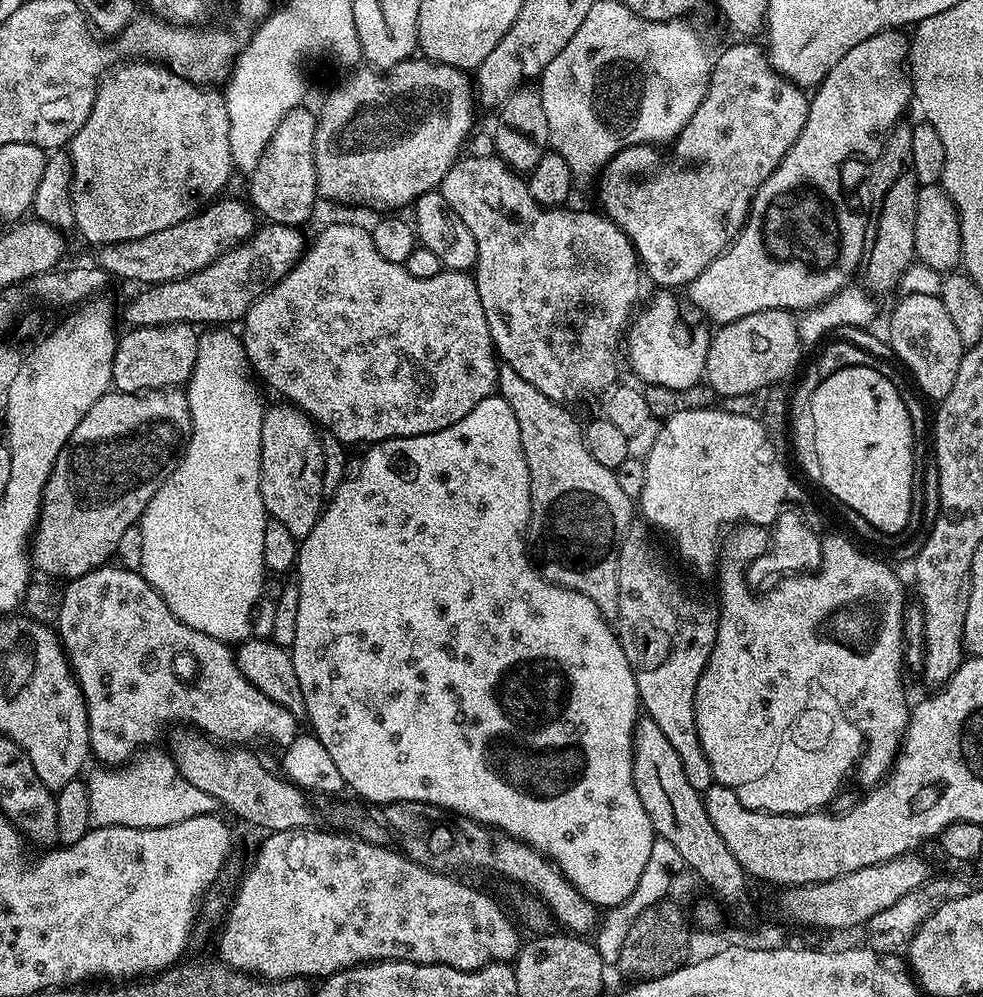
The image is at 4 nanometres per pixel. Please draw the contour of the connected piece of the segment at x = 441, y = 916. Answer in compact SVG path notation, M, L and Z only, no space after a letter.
M313 826L310 828L299 828L293 832L269 832L263 838L264 841L260 844L260 849L256 852L256 857L252 860L252 865L248 868L248 873L244 876L244 881L240 884L240 889L236 892L236 902L232 906L232 913L228 916L228 921L224 924L224 933L220 936L220 952L218 952L219 959L223 960L225 964L236 968L239 972L247 972L256 978L263 978L265 980L289 980L290 978L313 978L312 976L320 976L319 978L327 978L336 972L341 972L347 968L355 968L357 964L370 964L377 960L405 960L406 962L414 962L415 964L448 964L452 968L457 968L463 972L475 972L486 967L488 964L499 964L501 962L512 962L516 959L516 953L522 947L522 939L516 933L516 928L512 925L512 920L487 896L484 892L479 892L476 888L471 888L468 884L463 884L463 879L457 878L455 875L447 872L435 872L426 866L422 866L418 862L414 862L403 852L397 850L395 847L388 848L384 844L371 844L365 840L359 839L351 834L341 834L339 831L334 832L319 832L319 827Z

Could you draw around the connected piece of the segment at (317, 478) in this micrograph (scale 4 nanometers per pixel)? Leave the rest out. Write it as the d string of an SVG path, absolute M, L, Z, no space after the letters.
M287 403L269 407L264 413L260 443L262 502L269 517L282 522L298 542L308 537L320 517L326 500L322 490L323 473L324 446L317 425L299 408Z

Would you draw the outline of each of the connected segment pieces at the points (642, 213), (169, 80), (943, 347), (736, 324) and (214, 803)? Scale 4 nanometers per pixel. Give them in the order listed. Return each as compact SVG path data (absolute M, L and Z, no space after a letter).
M756 42L736 43L740 44L730 45L720 57L715 57L706 94L698 110L694 110L694 118L690 118L679 136L671 141L668 164L655 168L652 164L659 162L660 156L656 153L659 151L650 144L635 144L617 152L598 176L599 207L603 215L627 234L642 265L643 275L664 290L691 284L714 258L727 250L748 217L754 194L762 182L774 174L790 146L794 146L798 134L802 134L802 126L806 126L809 97L805 89L781 76L761 45L759 48L752 44Z
M133 60L113 67L101 79L96 97L90 110L90 118L82 122L82 130L74 134L70 145L72 158L72 209L74 210L74 228L80 231L80 236L91 246L118 244L127 240L146 238L158 230L166 230L186 218L195 216L202 208L207 208L221 195L220 192L228 184L228 179L234 176L232 155L230 154L230 114L226 114L226 102L223 95L215 87L195 84L185 76L179 76L167 64L150 60Z
M909 292L901 297L888 320L888 340L897 358L916 379L915 387L933 402L942 401L954 387L954 378L958 378L958 366L962 366L966 346L958 338L958 330L939 296Z
M783 308L746 314L746 318L719 325L715 331L708 342L704 380L717 397L752 396L756 391L779 385L780 379L800 360L798 320Z
M169 755L141 758L131 761L125 768L100 768L87 779L90 820L94 828L130 826L131 829L157 829L221 811L218 798L191 785Z

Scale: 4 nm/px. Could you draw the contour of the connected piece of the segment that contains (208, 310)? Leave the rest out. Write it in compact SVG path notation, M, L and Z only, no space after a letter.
M265 223L262 227L259 227L255 232L253 232L252 237L248 240L245 240L242 244L237 244L236 247L232 248L231 251L226 254L219 256L217 260L212 262L210 266L204 268L200 272L195 272L190 274L186 278L181 280L172 280L168 284L158 284L155 286L145 287L143 290L140 290L140 293L129 302L128 305L124 308L124 320L127 323L127 327L131 328L142 328L148 326L158 326L159 324L173 324L174 322L182 322L183 324L190 324L193 326L232 326L232 323L243 321L244 315L250 310L250 306L254 306L254 302L260 297L263 292L268 291L268 289L274 287L276 283L281 280L285 274L294 267L295 264L300 261L301 256L304 255L304 249L306 247L306 240L304 241L304 236L299 227L293 226L291 224L270 224Z

